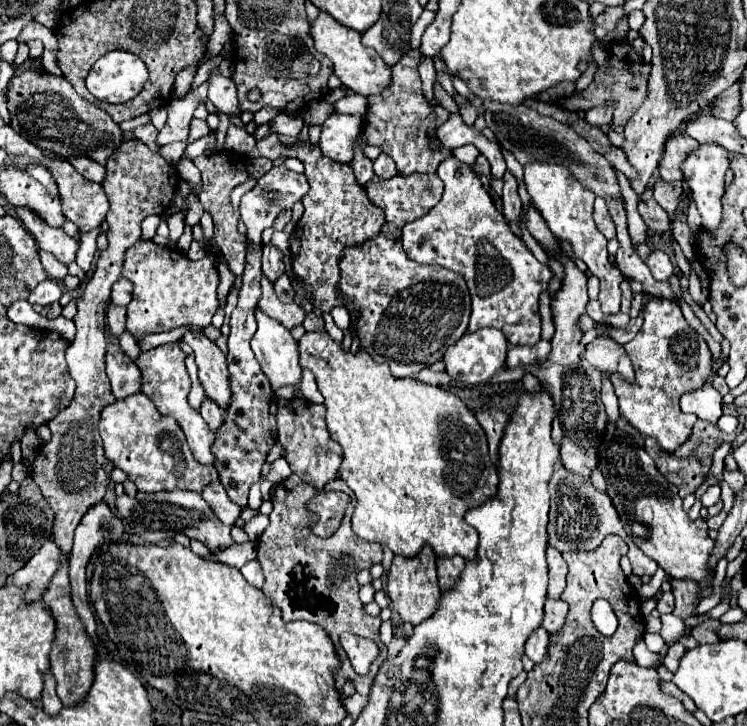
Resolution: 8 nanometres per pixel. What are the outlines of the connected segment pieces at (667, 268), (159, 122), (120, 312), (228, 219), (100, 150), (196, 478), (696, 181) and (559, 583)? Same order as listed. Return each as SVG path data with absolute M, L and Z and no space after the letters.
M652 251L652 253L648 255L648 259L646 259L646 265L650 267L652 277L654 277L656 281L666 281L670 275L676 273L670 257L668 257L664 251Z
M164 107L149 112L152 124L158 131L162 130L167 121L167 110Z
M108 305L106 311L106 321L108 321L108 329L114 337L118 337L122 331L126 331L124 321L126 321L126 307L118 307L118 305Z
M194 159L194 165L202 173L202 191L198 193L198 199L206 211L210 211L214 219L214 243L222 251L224 261L228 263L234 277L240 277L246 265L246 253L248 253L248 239L238 233L238 221L240 213L230 203L230 193L236 185L244 183L248 179L246 165L198 165L198 159Z
M36 67L10 79L6 103L10 111L10 127L16 133L24 135L24 139L30 139L40 149L52 151L64 159L86 155L100 165L106 165L106 159L122 143L122 131L106 111L80 97L64 77L44 73Z
M130 395L104 407L98 423L106 459L122 469L138 491L196 491L200 493L208 483L218 479L216 467L204 467L198 463L184 439L184 433L172 417L162 417L154 403L142 395Z
M716 143L698 145L694 151L690 151L690 155L684 159L684 165L682 165L684 183L690 187L692 197L694 197L694 201L698 205L700 215L702 215L702 225L708 227L708 229L720 225L720 217L722 217L720 199L724 195L724 175L726 175L728 165L730 165L728 151L724 147L720 147L720 145L716 145Z
M554 547L546 549L546 559L548 559L548 597L552 599L560 599L560 593L566 587L566 563L562 559L562 553Z

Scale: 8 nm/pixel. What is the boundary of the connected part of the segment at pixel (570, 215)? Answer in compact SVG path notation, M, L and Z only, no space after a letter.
M526 163L524 165L524 183L528 187L528 195L532 197L532 203L540 209L544 221L548 223L550 231L560 239L568 241L572 245L574 257L582 259L588 265L588 271L600 279L600 303L604 315L612 315L620 311L620 283L622 273L610 265L608 253L606 253L606 237L596 229L596 223L592 219L592 205L596 195L588 191L580 181L572 179L572 173L566 167L560 165L548 165L548 163Z

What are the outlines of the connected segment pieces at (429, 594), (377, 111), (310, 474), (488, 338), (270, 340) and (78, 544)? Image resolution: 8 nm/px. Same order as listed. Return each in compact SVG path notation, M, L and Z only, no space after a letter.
M424 545L416 557L394 557L392 567L388 571L388 581L386 581L386 591L392 601L392 609L396 609L402 617L402 621L418 625L420 621L428 619L440 599L440 587L438 587L438 577L436 577L436 555L434 551Z
M410 51L392 67L392 83L384 95L372 95L368 113L364 119L364 135L370 145L382 147L386 155L390 155L400 175L410 173L434 173L438 163L452 155L450 149L440 145L440 151L432 151L428 147L428 131L434 131L448 119L448 111L444 107L430 107L422 95L422 83L418 77L418 51Z
M290 399L288 407L278 407L278 443L284 447L284 459L288 461L292 473L296 473L302 481L322 489L330 479L338 479L338 469L342 463L342 451L336 441L330 439L324 407L314 405L304 399Z
M480 329L476 333L466 333L444 353L446 373L454 381L462 381L468 385L482 383L482 381L488 381L496 371L504 369L506 353L508 353L508 341L498 329Z
M256 309L258 329L250 341L252 351L272 383L274 389L284 385L298 385L302 379L302 367L298 365L298 343L290 331L276 319Z
M102 501L102 503L98 503L98 505L94 505L94 507L92 507L92 509L90 509L84 517L82 517L80 525L76 527L74 547L72 547L72 553L70 553L70 583L72 583L72 601L74 601L74 605L76 605L76 611L78 611L78 615L80 615L80 621L84 623L86 631L92 635L94 643L98 643L98 639L96 639L96 619L94 619L94 613L92 613L90 603L88 603L88 593L86 593L86 575L84 575L84 571L86 571L88 559L90 559L90 555L94 553L94 549L96 549L96 547L100 547L102 543L108 543L110 539L112 539L114 543L116 543L116 541L120 541L122 533L124 533L124 523L122 523L122 519L120 519L120 517L116 517L116 515L108 509L108 505L106 505L104 501Z

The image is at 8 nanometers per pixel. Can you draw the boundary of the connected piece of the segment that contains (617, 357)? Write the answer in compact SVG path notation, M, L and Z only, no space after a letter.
M596 337L596 341L592 341L586 347L584 357L590 365L598 367L600 371L608 371L610 375L618 371L628 381L632 381L632 377L634 377L632 363L630 363L624 347L618 345L616 341L612 341L610 337Z

